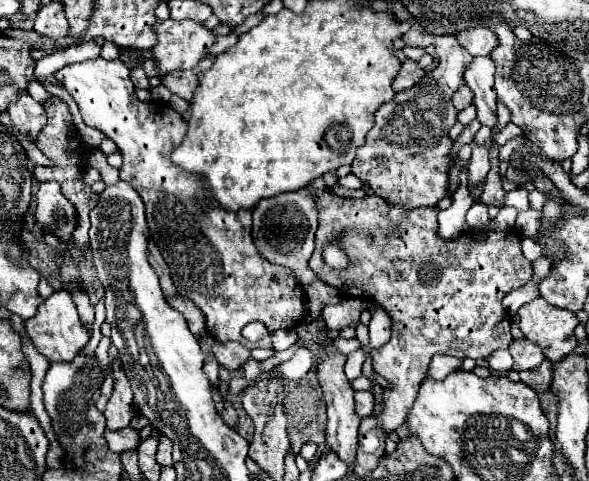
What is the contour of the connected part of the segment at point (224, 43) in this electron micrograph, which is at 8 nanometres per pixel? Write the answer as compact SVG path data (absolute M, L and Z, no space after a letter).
M232 31L232 33L228 33L228 35L220 37L220 39L216 41L216 45L214 45L214 47L210 47L210 49L212 49L212 53L210 53L210 55L218 55L218 53L222 53L222 51L226 51L226 49L234 47L234 45L238 43L238 39L240 39L240 35L238 35L236 31Z

